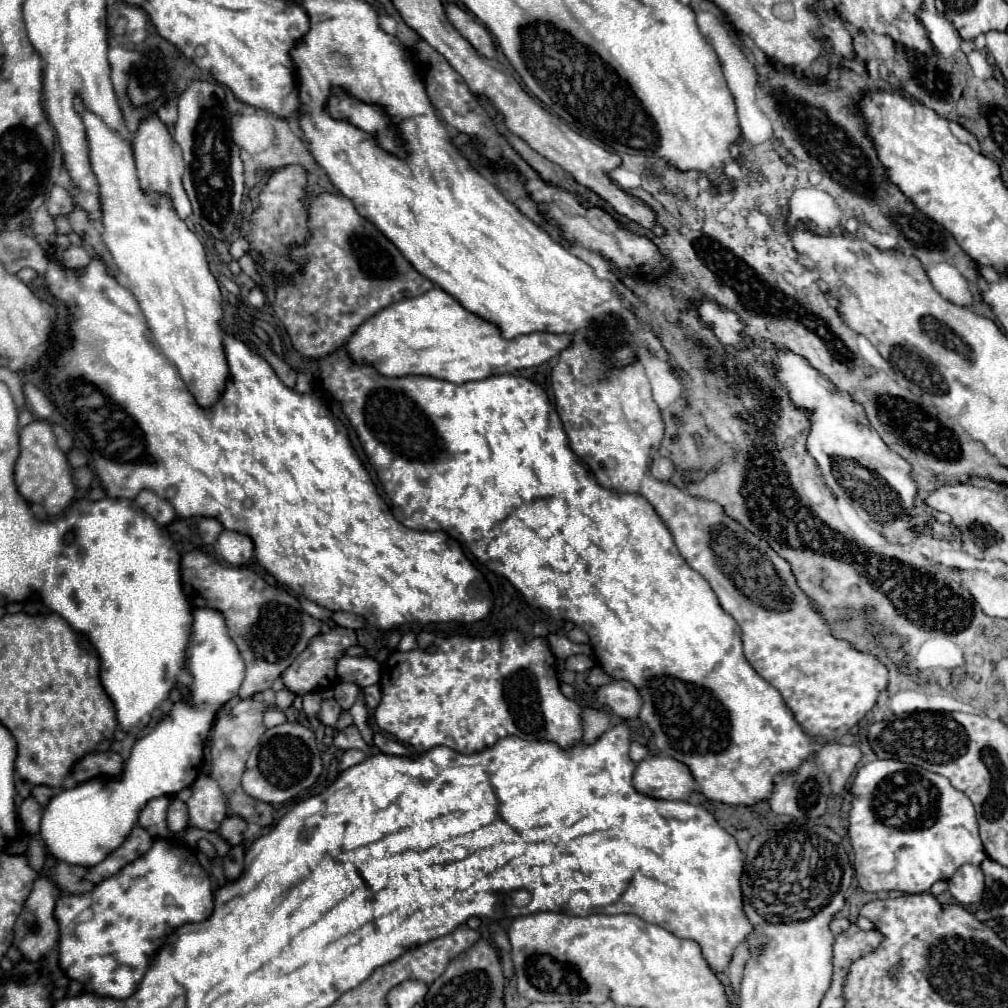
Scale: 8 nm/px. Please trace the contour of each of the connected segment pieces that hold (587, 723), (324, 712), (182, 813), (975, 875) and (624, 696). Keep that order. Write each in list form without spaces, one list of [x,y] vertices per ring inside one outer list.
[[[583,705],[583,713],[581,713],[581,721],[583,721],[583,743],[593,743],[603,731],[609,729],[609,715],[601,709],[593,709]]]
[[[327,699],[321,703],[321,711],[317,715],[317,719],[323,723],[323,725],[329,725],[329,727],[335,727],[337,725],[337,719],[341,715],[341,707],[335,699]]]
[[[173,799],[167,809],[167,827],[173,833],[179,833],[187,827],[187,805],[183,801]]]
[[[963,865],[949,877],[949,893],[961,903],[977,903],[983,895],[983,871],[977,865]]]
[[[613,681],[599,689],[599,701],[621,719],[637,717],[643,707],[643,697],[627,681]]]

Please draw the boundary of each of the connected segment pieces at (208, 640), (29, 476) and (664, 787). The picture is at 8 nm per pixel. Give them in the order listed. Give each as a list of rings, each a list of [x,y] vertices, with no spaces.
[[[193,611],[185,667],[193,677],[193,683],[189,685],[189,703],[173,703],[167,717],[149,735],[135,741],[121,775],[111,777],[109,783],[105,777],[93,777],[73,789],[61,791],[49,801],[38,834],[53,857],[81,867],[103,861],[135,827],[137,815],[147,801],[173,795],[195,781],[201,769],[203,741],[207,739],[211,721],[215,713],[237,695],[245,671],[243,659],[239,657],[239,651],[235,651],[235,643],[231,643],[219,611]]]
[[[33,421],[21,429],[21,455],[15,465],[15,483],[19,493],[31,505],[41,505],[47,515],[59,513],[75,497],[71,465],[65,453],[57,447],[55,435],[45,421]]]
[[[653,755],[637,763],[633,785],[639,793],[657,799],[687,799],[693,793],[695,779],[685,763],[665,755]]]

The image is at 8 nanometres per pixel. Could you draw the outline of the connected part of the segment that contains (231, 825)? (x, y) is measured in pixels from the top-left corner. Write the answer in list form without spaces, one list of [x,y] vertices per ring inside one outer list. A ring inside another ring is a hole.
[[[227,817],[227,819],[223,819],[223,823],[221,823],[221,827],[219,827],[217,833],[229,845],[239,845],[241,843],[241,833],[245,831],[245,827],[247,827],[247,823],[243,819],[239,819],[239,817]]]

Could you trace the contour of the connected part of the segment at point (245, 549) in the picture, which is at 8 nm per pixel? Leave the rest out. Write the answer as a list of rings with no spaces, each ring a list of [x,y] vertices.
[[[223,531],[217,539],[217,555],[231,565],[247,565],[255,553],[251,537],[235,531]]]

